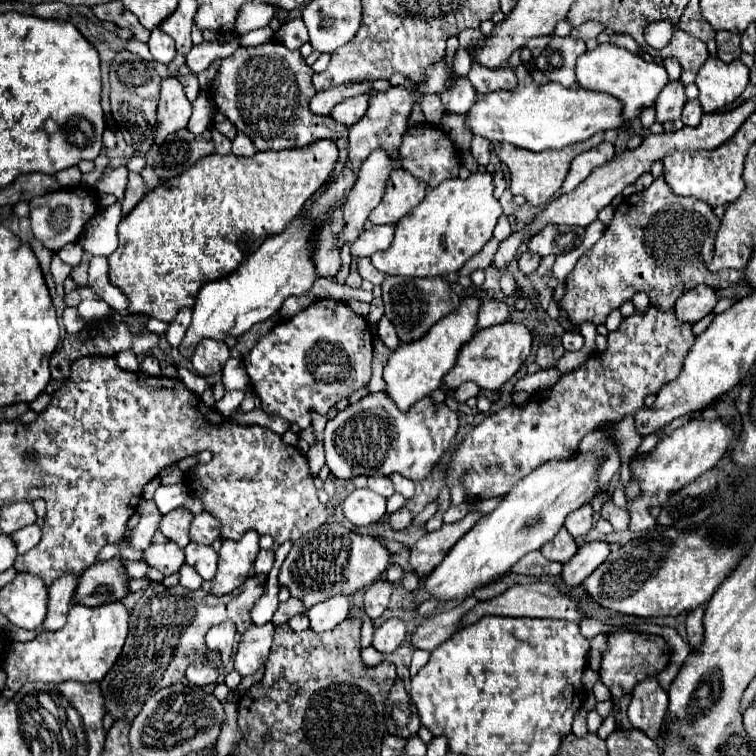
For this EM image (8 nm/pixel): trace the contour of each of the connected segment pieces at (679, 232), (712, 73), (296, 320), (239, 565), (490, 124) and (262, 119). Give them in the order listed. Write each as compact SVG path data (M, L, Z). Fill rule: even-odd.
M655 178L647 190L635 192L615 208L615 216L601 240L581 256L573 272L567 276L567 292L561 298L563 308L571 312L579 310L579 322L573 322L575 326L579 326L585 320L603 324L613 308L619 308L625 300L631 300L633 294L639 290L647 292L651 304L655 304L661 310L669 310L683 292L689 292L697 284L709 284L713 288L735 286L743 278L743 272L723 270L719 274L707 268L707 264L715 256L713 246L715 236L719 232L719 224L721 220L713 214L713 208L709 204L703 204L701 200L675 196L663 178Z
M709 56L697 72L695 84L703 112L717 112L743 94L749 84L749 68L741 60L725 64L717 56Z
M319 300L309 304L297 316L287 322L281 322L273 328L267 338L261 338L245 358L245 370L255 394L261 398L261 410L285 418L291 424L297 424L301 430L311 426L311 412L327 414L333 410L335 402L349 398L355 390L365 386L371 378L371 354L373 354L373 336L365 318L355 316L345 302Z
M245 532L241 540L223 540L219 550L219 568L211 582L203 582L203 590L217 596L233 592L247 580L259 554L259 534Z
M515 68L519 86L513 92L489 92L477 98L475 106L465 114L465 128L473 136L483 136L491 142L507 142L527 150L559 150L569 144L587 140L599 130L621 128L621 102L609 94L589 92L581 88L563 88L561 84L537 86L527 68Z
M267 42L257 48L237 48L229 58L223 58L221 68L217 76L211 82L211 96L221 114L225 114L239 132L247 134L257 150L283 150L283 148L299 148L309 142L315 142L319 138L329 138L339 148L339 174L349 162L349 128L331 120L331 116L317 116L309 110L309 100L315 94L315 88L311 84L313 68L305 62L299 50L283 48L279 42Z

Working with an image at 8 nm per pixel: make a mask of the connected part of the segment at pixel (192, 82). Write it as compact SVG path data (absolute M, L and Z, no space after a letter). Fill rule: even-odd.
M179 76L183 88L185 88L185 94L189 98L189 102L195 102L197 96L199 96L199 82L195 76Z

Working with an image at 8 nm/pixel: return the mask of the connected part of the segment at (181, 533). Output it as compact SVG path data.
M175 508L169 514L163 516L159 530L165 534L165 538L177 542L181 548L185 548L191 538L189 538L189 526L191 526L193 514L185 508Z

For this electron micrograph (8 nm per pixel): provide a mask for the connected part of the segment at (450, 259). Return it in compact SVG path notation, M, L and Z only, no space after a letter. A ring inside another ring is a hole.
M489 172L471 174L467 180L461 180L461 178L445 180L443 184L439 184L437 188L433 188L423 198L423 202L417 208L413 208L407 216L403 216L397 222L393 244L385 252L379 252L379 254L371 256L373 266L379 272L385 272L389 276L409 276L409 278L445 276L445 274L457 272L493 236L495 224L497 224L499 216L503 214L501 212L501 204L493 196L493 190L495 190L495 186L493 186L493 174L489 174Z

